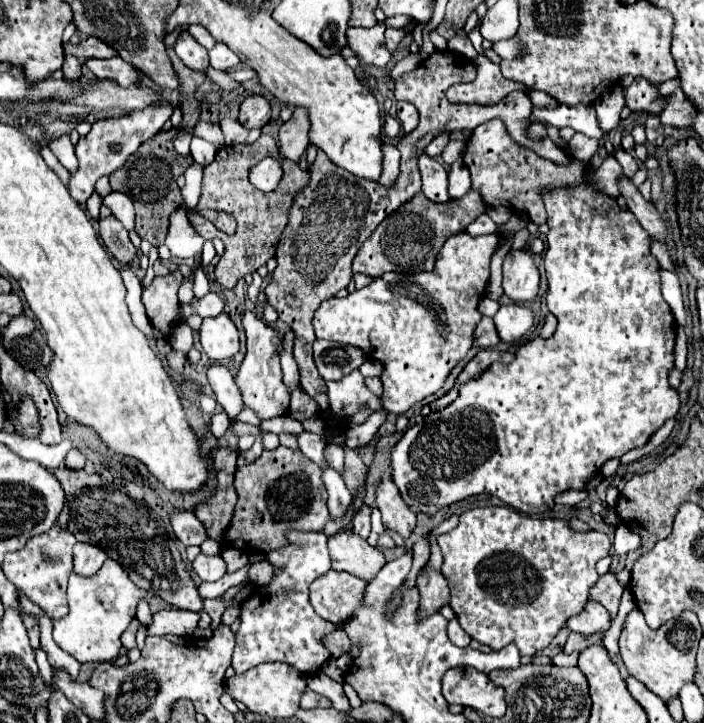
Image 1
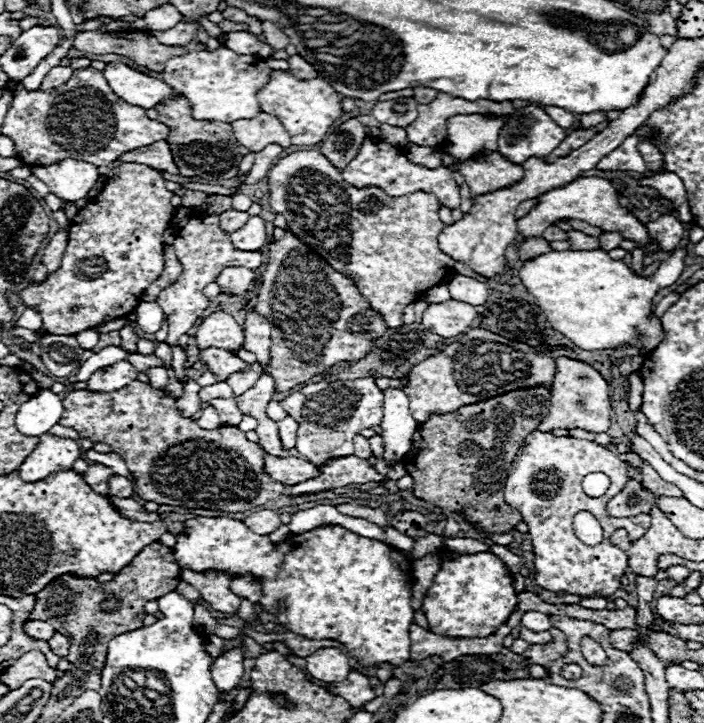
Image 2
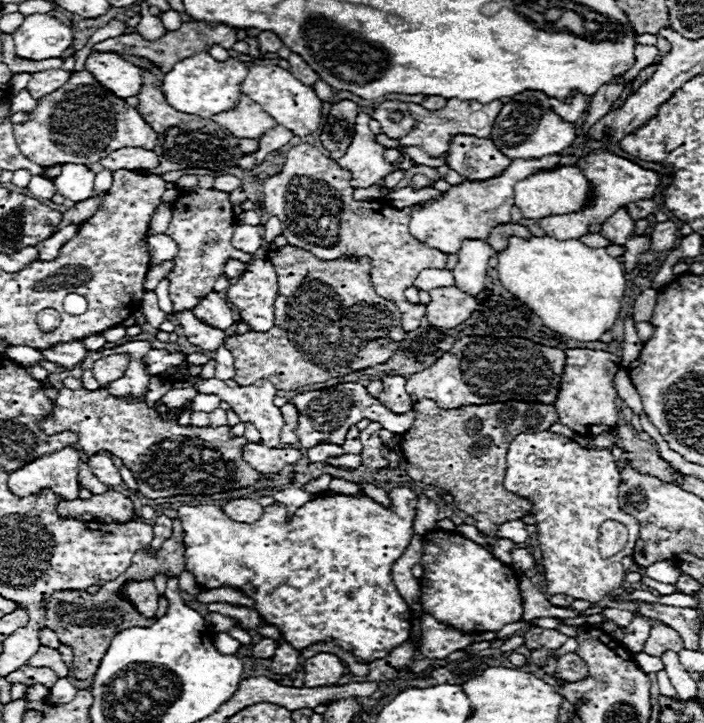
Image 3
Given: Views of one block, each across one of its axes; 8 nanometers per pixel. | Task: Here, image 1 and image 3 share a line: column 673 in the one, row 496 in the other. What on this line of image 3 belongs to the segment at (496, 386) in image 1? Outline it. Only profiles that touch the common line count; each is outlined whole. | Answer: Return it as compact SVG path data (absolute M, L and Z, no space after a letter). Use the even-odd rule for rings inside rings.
M396 486L388 492L388 498L390 498L390 506L382 506L378 502L374 502L370 496L366 494L356 494L356 496L344 496L344 494L318 494L316 498L312 498L310 502L306 502L304 506L300 506L296 510L296 516L292 522L286 522L286 506L276 502L272 506L266 506L260 520L252 522L252 524L246 524L246 522L234 522L232 518L228 518L218 506L214 504L198 504L198 506L180 506L178 508L178 518L182 520L182 526L184 526L184 546L186 546L186 570L190 574L196 576L196 582L200 584L202 590L212 590L212 588L236 588L236 590L242 590L248 598L254 600L254 610L260 612L260 616L280 628L284 640L288 644L292 644L298 652L316 644L316 642L332 642L332 644L338 644L340 648L348 650L348 652L354 652L354 656L360 660L360 662L372 662L372 660L378 660L378 658L384 658L388 656L396 646L404 644L408 638L410 638L410 632L412 632L412 610L408 608L408 604L404 602L404 598L398 594L394 582L392 582L392 564L404 554L404 548L408 548L412 536L414 536L414 510L416 510L416 502L418 502L418 496L414 494L414 490L410 486Z

